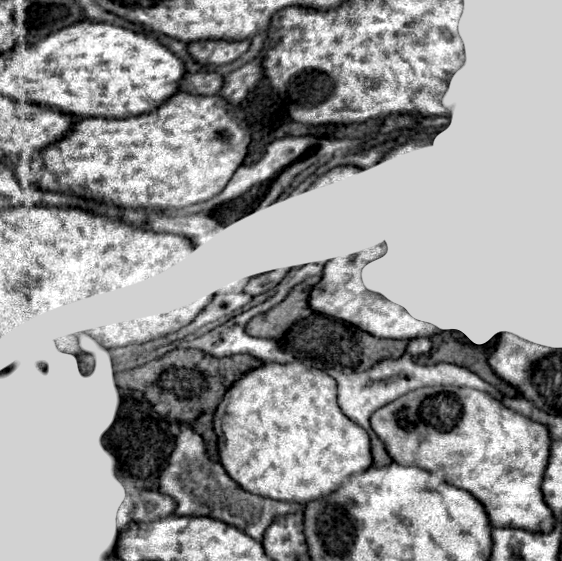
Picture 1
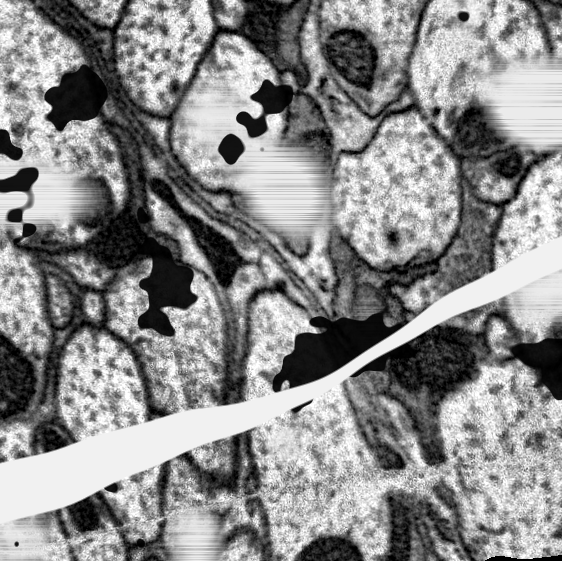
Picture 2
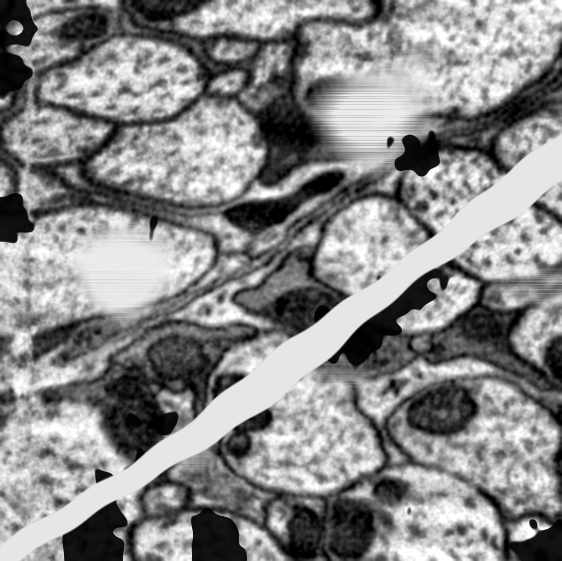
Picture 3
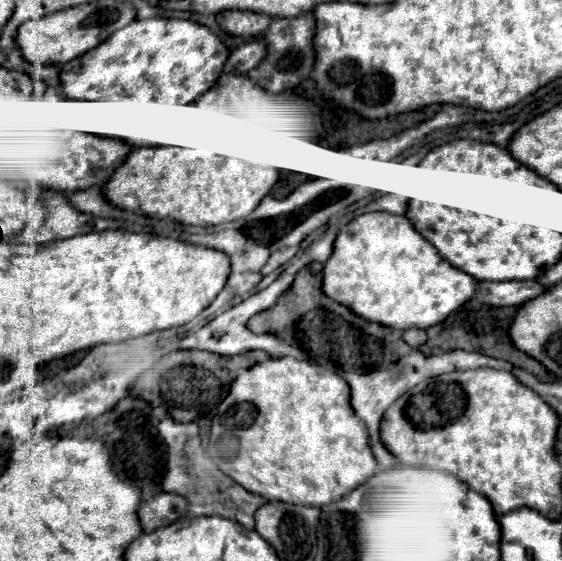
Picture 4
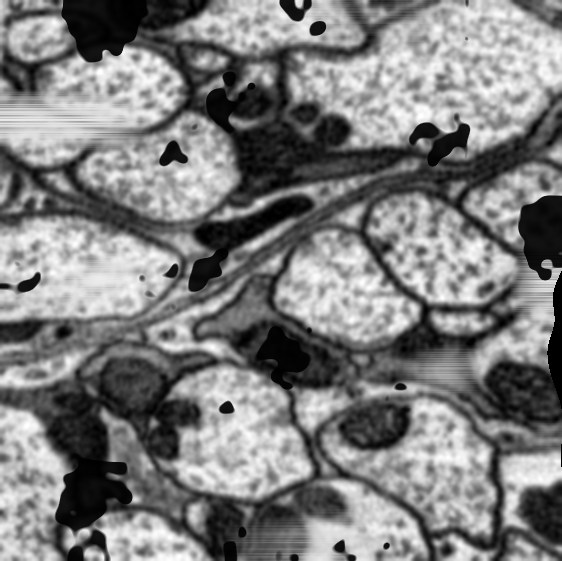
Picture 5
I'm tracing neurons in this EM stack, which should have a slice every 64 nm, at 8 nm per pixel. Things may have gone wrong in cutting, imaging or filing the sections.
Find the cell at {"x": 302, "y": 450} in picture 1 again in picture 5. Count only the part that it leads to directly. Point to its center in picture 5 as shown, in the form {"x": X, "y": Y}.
{"x": 243, "y": 446}

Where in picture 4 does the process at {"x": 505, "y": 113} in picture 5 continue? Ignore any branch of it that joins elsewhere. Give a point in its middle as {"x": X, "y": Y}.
{"x": 482, "y": 31}

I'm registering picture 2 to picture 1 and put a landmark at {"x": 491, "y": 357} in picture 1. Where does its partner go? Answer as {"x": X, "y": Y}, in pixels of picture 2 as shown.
{"x": 284, "y": 11}

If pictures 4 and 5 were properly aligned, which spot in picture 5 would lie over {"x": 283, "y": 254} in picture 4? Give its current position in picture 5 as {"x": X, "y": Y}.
{"x": 231, "y": 265}

